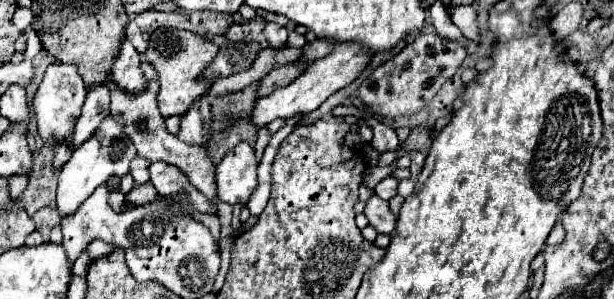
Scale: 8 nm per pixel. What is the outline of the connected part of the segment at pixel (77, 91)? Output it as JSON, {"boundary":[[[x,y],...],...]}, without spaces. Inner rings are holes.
{"boundary":[[[55,62],[45,70],[45,76],[35,92],[35,98],[31,102],[31,110],[37,118],[37,132],[45,144],[59,144],[61,140],[67,140],[73,130],[75,122],[81,114],[81,106],[85,102],[85,84],[73,64],[61,64]]]}

